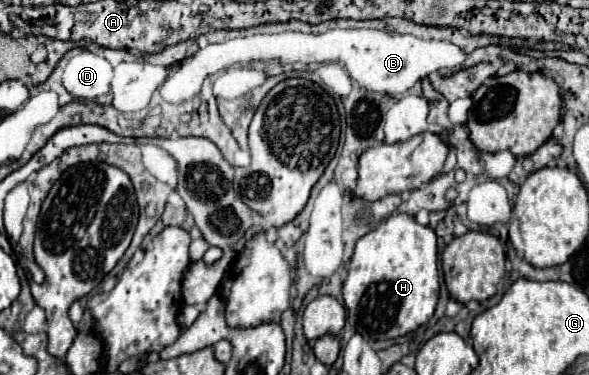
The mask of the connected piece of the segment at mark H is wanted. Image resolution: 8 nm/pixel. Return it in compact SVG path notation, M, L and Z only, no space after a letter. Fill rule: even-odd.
M392 213L358 239L344 281L344 305L348 323L372 341L396 339L424 325L436 309L440 281L436 233L420 225L412 215Z

